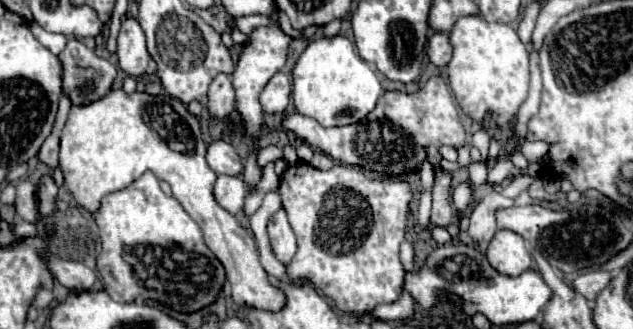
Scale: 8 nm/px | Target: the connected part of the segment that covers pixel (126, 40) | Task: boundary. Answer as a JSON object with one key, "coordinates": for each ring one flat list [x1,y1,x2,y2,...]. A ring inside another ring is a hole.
{"coordinates":[[125,18,119,30,119,66,129,76,143,76,147,70,149,52,145,46,145,32,135,18]]}

